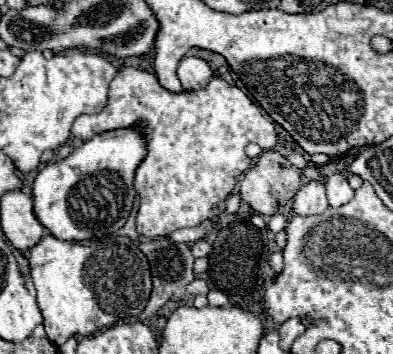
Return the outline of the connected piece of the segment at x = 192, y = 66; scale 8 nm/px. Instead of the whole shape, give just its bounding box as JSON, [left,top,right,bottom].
[177,58,213,90]

